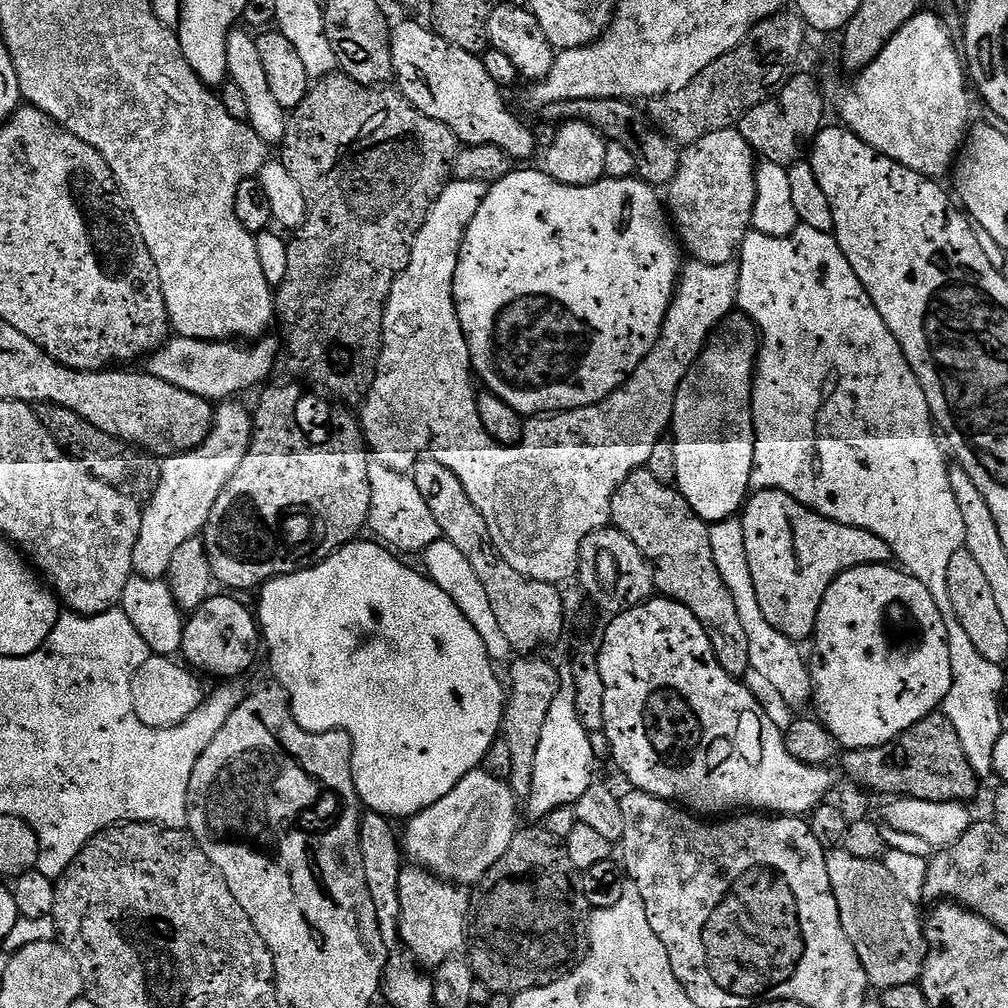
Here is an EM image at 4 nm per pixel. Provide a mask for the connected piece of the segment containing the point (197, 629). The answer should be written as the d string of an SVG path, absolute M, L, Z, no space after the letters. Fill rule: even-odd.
M219 594L209 596L208 600L197 612L193 612L187 617L186 623L183 625L184 645L182 656L185 656L183 659L200 674L209 672L212 676L240 676L255 662L256 651L261 651L262 648L262 632L258 627L258 620L253 609L251 612L242 601L235 600L232 597L235 595L224 595L228 596L219 596Z

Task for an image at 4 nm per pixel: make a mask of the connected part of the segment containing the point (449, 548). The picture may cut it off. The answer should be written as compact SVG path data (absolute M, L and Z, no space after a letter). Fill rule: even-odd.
M441 538L435 540L422 553L422 560L424 560L422 568L428 579L433 580L438 586L438 590L442 590L442 594L450 597L450 602L454 602L454 606L458 606L458 610L462 610L466 622L470 622L470 626L474 626L474 630L478 630L478 638L482 638L482 643L486 645L489 658L494 662L504 659L507 661L513 655L512 647L510 642L506 642L506 634L502 634L502 629L498 626L498 618L490 606L490 598L486 598L486 590L482 587L482 582L478 578L478 573L474 571L474 566L470 566L466 554L461 554L458 546L454 546L454 542Z

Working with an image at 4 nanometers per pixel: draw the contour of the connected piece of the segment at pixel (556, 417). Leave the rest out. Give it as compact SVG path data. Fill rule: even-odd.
M451 179L442 190L442 194L438 194L434 206L430 206L430 210L426 214L426 222L417 234L412 247L412 261L409 262L406 270L394 282L394 286L388 295L388 305L384 307L384 342L380 350L380 363L376 366L374 382L362 401L358 419L364 433L364 442L368 445L371 455L379 463L401 474L411 473L424 457L446 466L446 470L450 470L454 474L454 478L458 478L458 482L462 482L462 486L466 490L470 502L474 502L478 514L482 514L482 518L486 518L490 538L502 559L518 574L522 574L526 578L564 586L564 583L571 576L573 579L580 571L580 547L586 538L586 534L594 534L594 530L609 527L612 519L612 499L618 490L618 486L622 486L622 482L626 482L626 478L630 478L630 474L634 474L639 468L647 466L650 462L650 453L654 451L654 446L669 431L678 386L684 381L686 374L697 367L700 356L704 352L704 347L708 345L708 337L723 324L726 317L733 315L734 309L737 307L736 295L738 294L740 269L732 262L726 265L706 265L693 259L691 262L685 263L681 267L680 279L676 285L676 292L672 295L670 310L666 314L666 322L662 326L658 342L654 346L654 350L650 350L647 358L632 371L632 375L628 377L625 384L620 385L612 395L605 400L601 400L599 404L591 404L585 408L571 408L569 412L558 412L552 415L537 414L525 419L524 437L520 439L520 443L499 444L494 442L494 438L490 438L490 434L486 434L486 430L482 426L482 418L478 418L478 406L476 405L478 392L477 389L472 389L474 373L471 369L470 346L466 342L462 322L458 322L458 310L454 302L454 274L458 270L460 247L464 241L466 230L470 226L470 222L474 222L474 214L478 214L478 206L482 206L488 190L489 185L482 182L462 182L461 180Z

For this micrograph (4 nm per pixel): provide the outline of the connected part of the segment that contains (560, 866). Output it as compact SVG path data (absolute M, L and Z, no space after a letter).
M528 826L532 828L521 827L515 838L510 842L510 846L506 850L506 854L502 854L502 858L498 858L498 862L488 871L480 883L475 885L474 891L470 896L470 907L468 909L468 940L470 941L470 952L472 948L472 956L470 955L470 963L472 972L475 974L477 981L481 985L484 984L489 989L489 993L506 992L515 994L518 992L529 992L535 988L542 986L550 986L554 982L561 980L566 974L570 974L577 966L584 961L588 953L588 918L590 909L586 898L580 893L577 880L578 873L576 867L570 862L570 858L566 854L562 840L555 837L554 834L547 832L544 826Z

